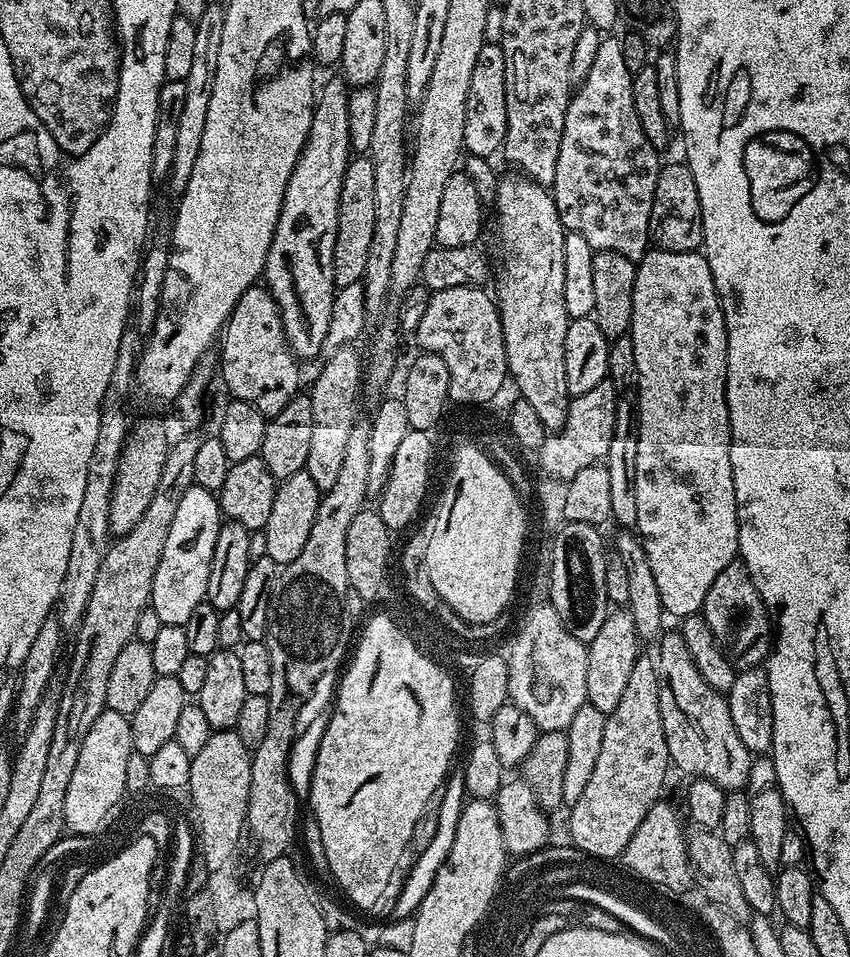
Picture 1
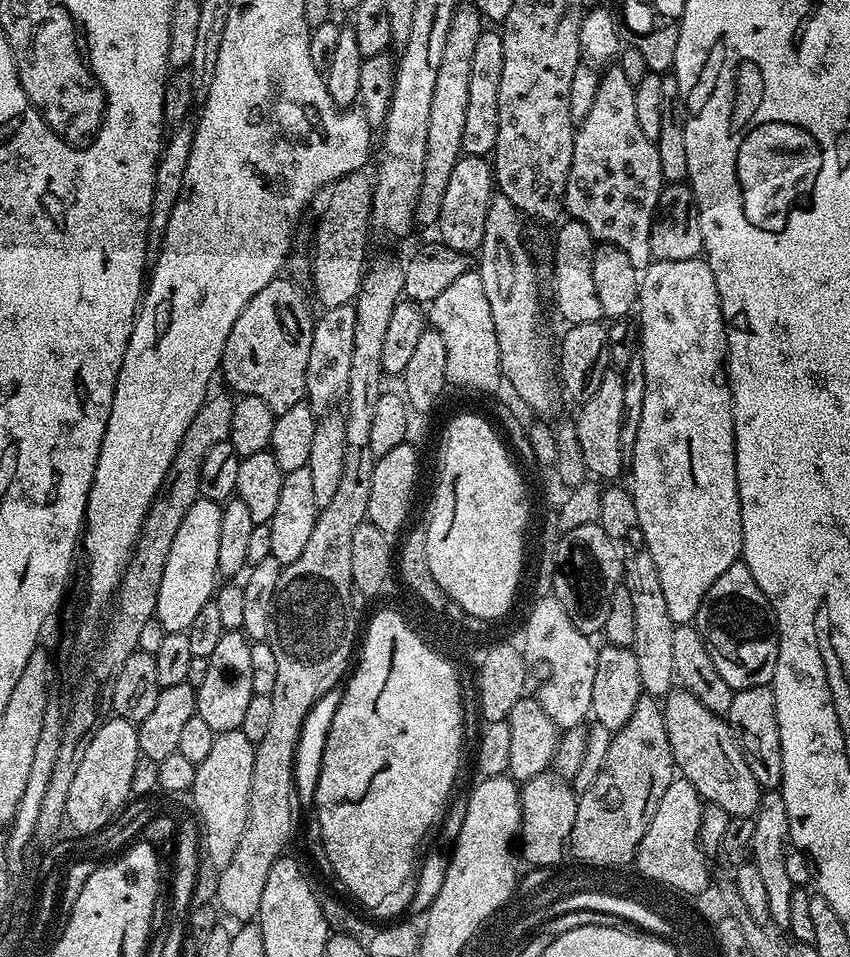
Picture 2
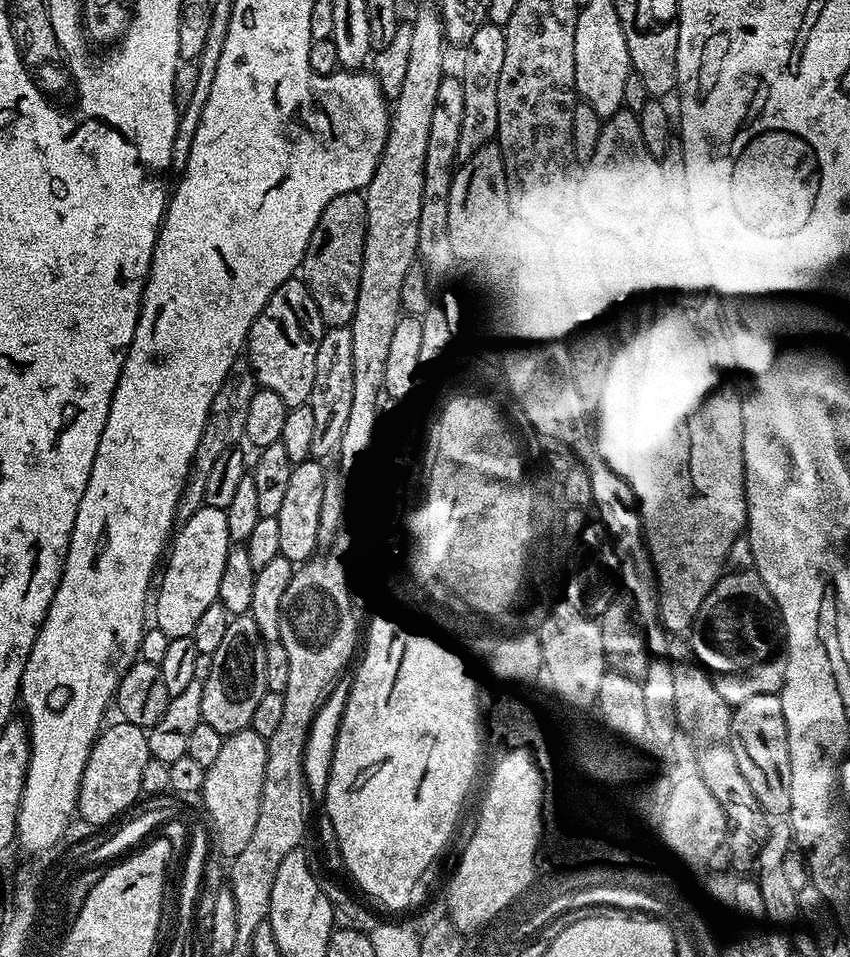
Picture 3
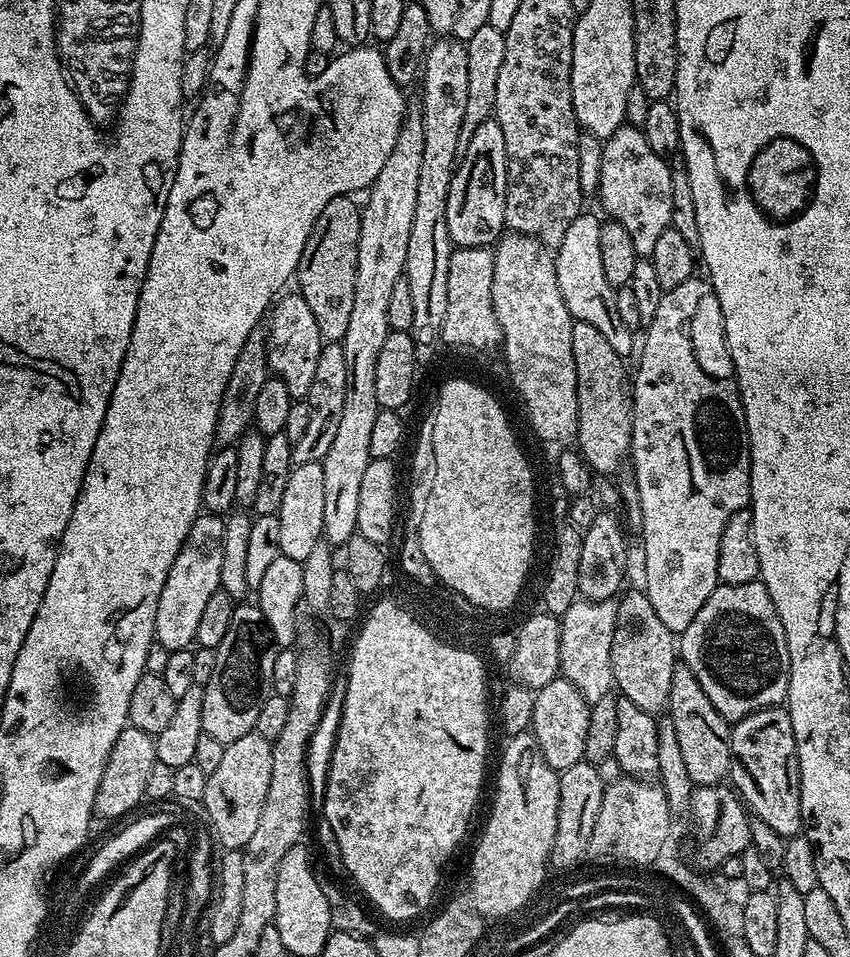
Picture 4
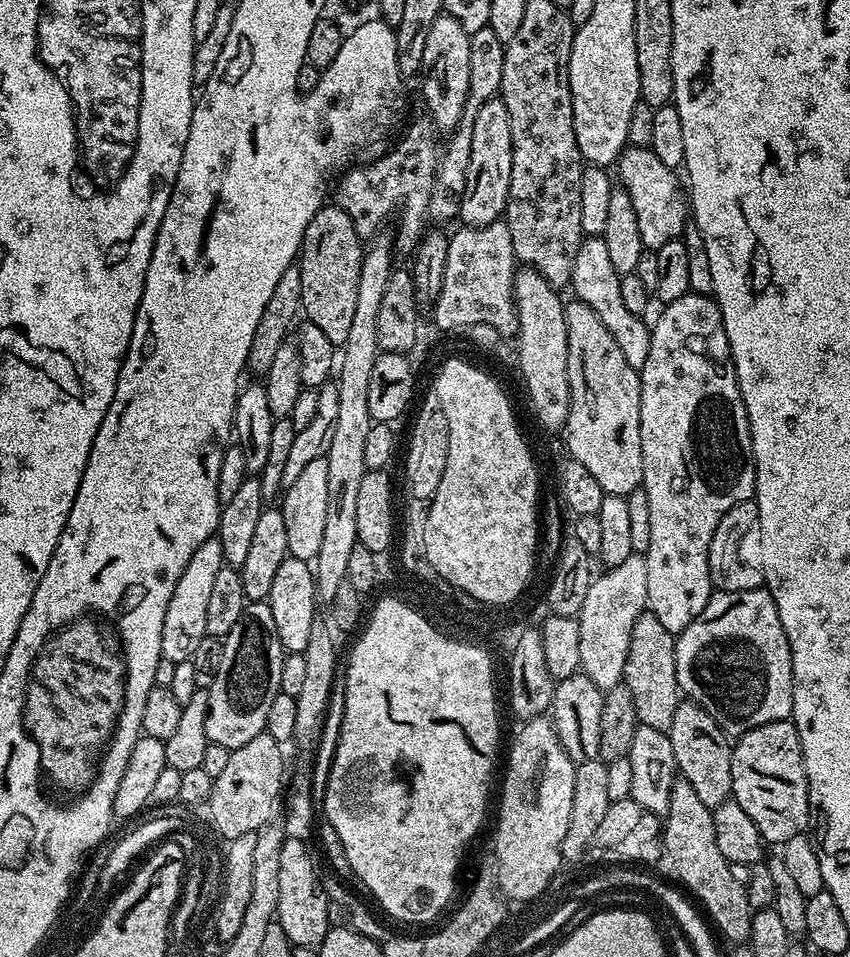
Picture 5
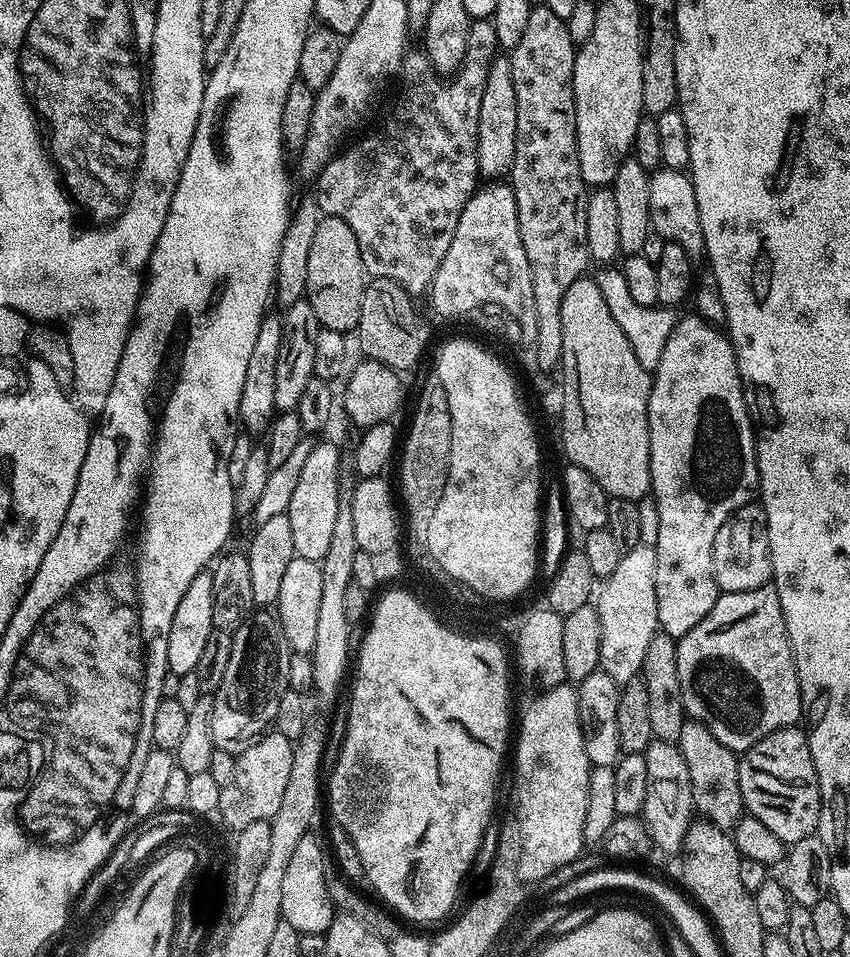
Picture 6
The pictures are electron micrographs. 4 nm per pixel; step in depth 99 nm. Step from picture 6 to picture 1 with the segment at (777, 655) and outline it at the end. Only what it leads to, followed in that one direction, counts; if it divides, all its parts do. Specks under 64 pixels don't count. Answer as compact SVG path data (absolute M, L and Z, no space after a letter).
M732 560L730 566L714 578L714 586L710 586L710 594L706 594L702 615L710 630L714 630L714 638L723 648L724 655L737 669L754 668L767 661L774 644L774 624L743 560Z

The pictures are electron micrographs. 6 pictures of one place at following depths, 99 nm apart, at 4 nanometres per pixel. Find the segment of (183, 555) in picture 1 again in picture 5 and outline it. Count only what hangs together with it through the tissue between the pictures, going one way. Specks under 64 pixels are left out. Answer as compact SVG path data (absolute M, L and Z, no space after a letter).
M213 538L202 542L198 550L194 550L190 562L186 562L186 570L182 570L182 578L178 578L178 586L174 586L174 594L170 594L170 602L166 606L166 619L162 622L161 657L170 659L174 664L191 660L194 650L208 635L206 630L206 609L210 593L214 586L214 578L218 570L226 567L222 546L219 539Z

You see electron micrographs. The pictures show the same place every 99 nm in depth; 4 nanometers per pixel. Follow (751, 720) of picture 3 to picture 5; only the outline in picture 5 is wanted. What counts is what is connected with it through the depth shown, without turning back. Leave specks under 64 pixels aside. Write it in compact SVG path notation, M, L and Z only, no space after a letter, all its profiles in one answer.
M791 719L778 722L766 722L766 726L758 726L754 730L745 732L732 744L732 761L730 762L732 775L731 799L736 801L746 814L758 826L760 836L765 845L783 846L790 838L801 835L808 824L810 809L808 806L808 779L802 758L802 746L798 738L798 730Z

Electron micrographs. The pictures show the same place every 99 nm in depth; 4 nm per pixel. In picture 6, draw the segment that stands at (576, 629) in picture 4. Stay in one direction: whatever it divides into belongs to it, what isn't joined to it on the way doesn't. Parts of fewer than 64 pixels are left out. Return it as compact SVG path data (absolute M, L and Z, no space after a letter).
M639 543L621 555L614 574L603 577L594 596L600 623L600 668L621 686L641 675L646 649L660 626L654 590L655 569L656 549Z

